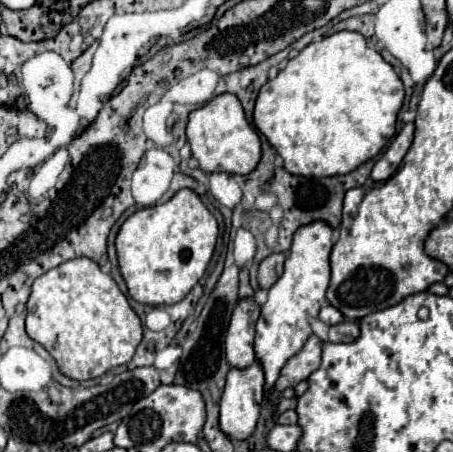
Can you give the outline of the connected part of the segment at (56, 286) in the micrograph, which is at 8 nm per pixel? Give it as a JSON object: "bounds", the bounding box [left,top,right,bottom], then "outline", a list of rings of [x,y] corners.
{"bounds":[27,257,141,381],"outline":[[[77,257],[61,263],[59,267],[43,273],[33,281],[31,295],[27,301],[27,335],[43,345],[51,357],[57,361],[59,371],[65,377],[85,381],[89,377],[99,377],[105,371],[129,363],[141,343],[141,321],[137,313],[127,303],[127,297],[119,291],[109,273],[103,273],[99,265],[87,257]]]}

